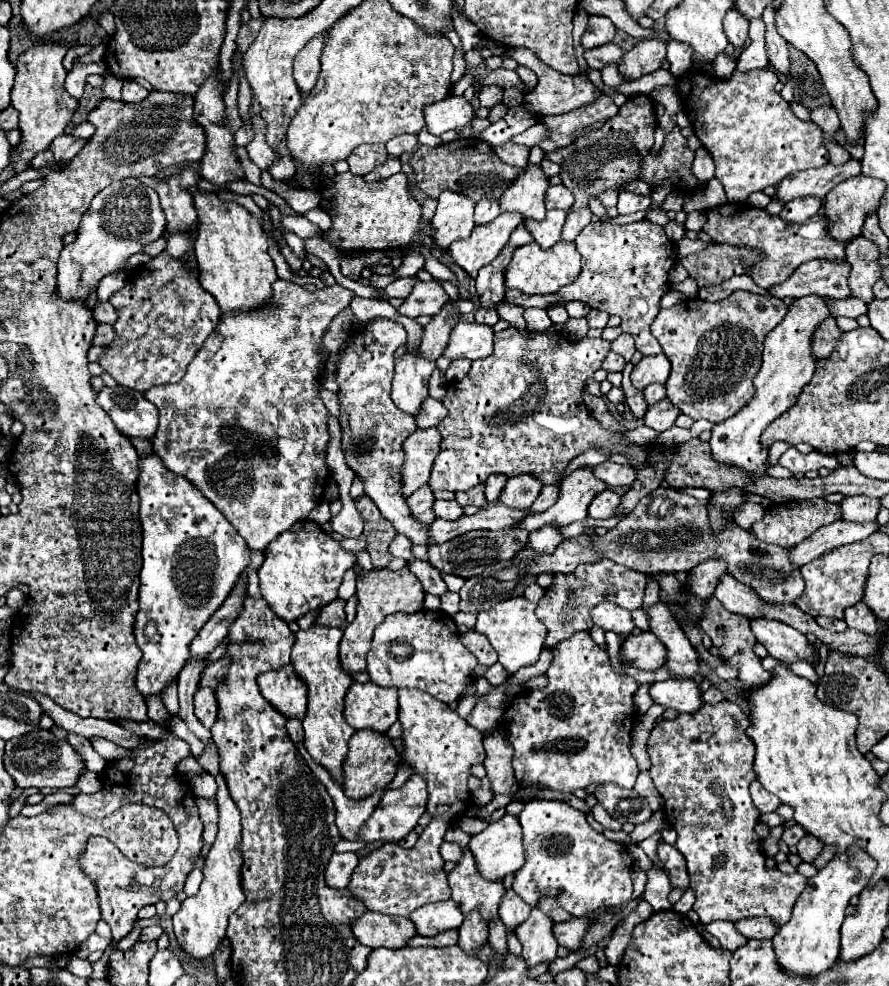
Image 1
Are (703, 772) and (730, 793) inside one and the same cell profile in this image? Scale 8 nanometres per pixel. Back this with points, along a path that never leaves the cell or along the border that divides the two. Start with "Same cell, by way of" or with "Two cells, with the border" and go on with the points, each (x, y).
Same cell, by way of (721, 772)

